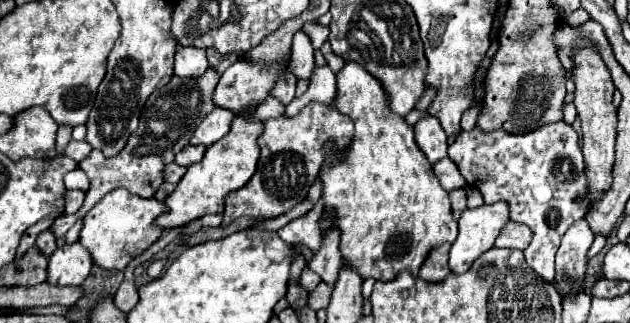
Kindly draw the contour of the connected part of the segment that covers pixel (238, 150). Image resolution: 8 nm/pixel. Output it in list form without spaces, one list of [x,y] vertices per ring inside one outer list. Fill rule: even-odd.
[[[250,110],[236,114],[230,124],[230,132],[222,140],[218,140],[214,146],[206,148],[206,156],[202,158],[202,162],[192,164],[186,170],[186,174],[178,182],[176,190],[166,198],[166,206],[170,208],[170,212],[166,212],[158,218],[158,226],[168,230],[168,228],[184,226],[190,220],[202,218],[206,214],[222,214],[224,196],[232,190],[242,188],[252,178],[252,174],[256,172],[258,156],[260,156],[258,138],[264,132],[264,122],[248,120],[248,114],[250,114]]]

